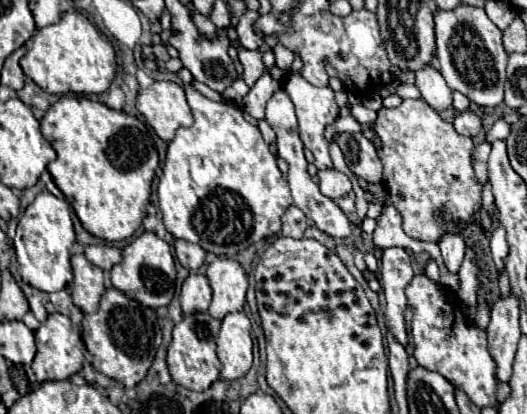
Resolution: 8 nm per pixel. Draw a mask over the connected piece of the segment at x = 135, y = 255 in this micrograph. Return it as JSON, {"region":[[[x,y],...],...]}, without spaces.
{"region":[[[143,232],[141,236],[137,236],[129,246],[125,246],[123,262],[111,268],[111,284],[141,306],[167,306],[175,292],[175,262],[169,244],[151,232]]]}

